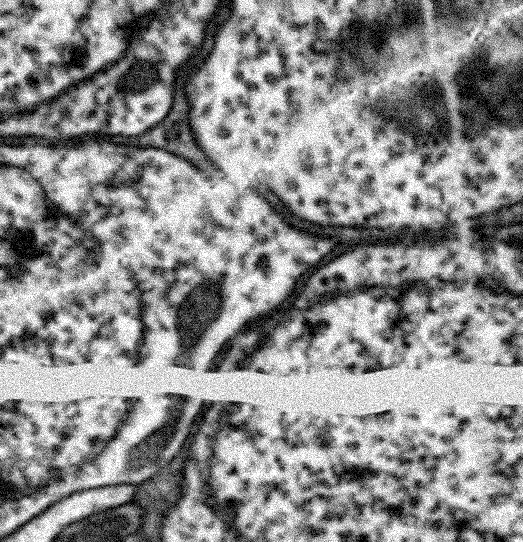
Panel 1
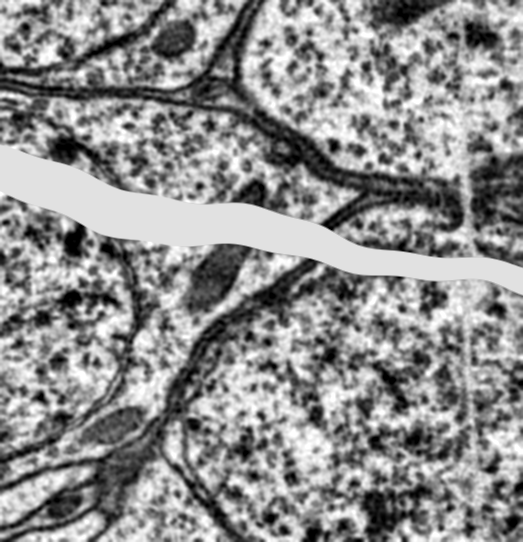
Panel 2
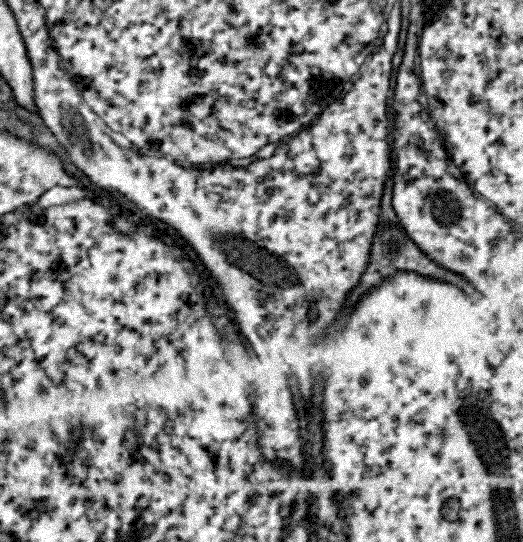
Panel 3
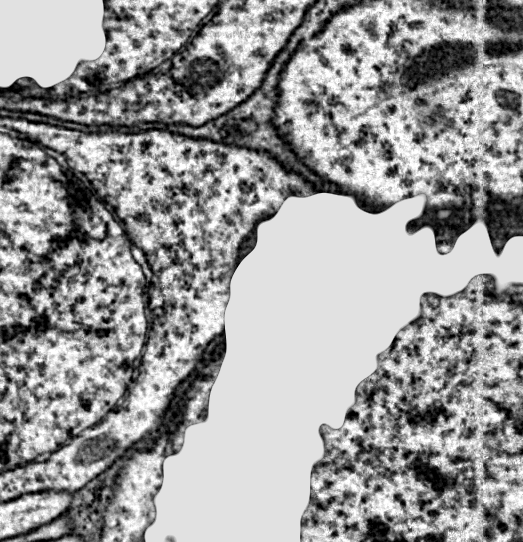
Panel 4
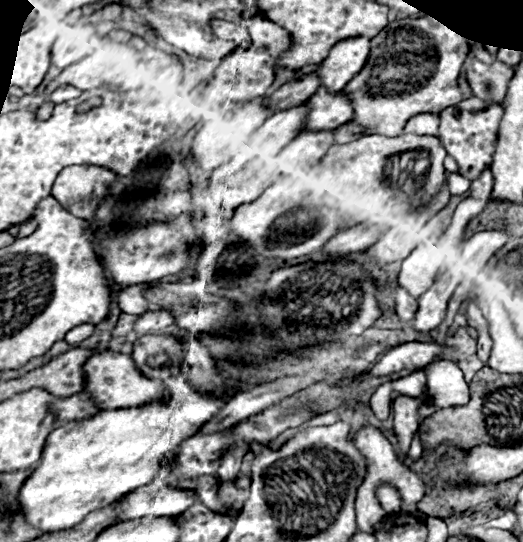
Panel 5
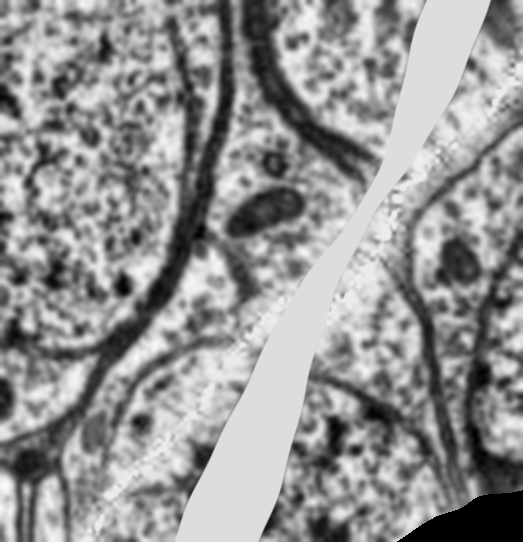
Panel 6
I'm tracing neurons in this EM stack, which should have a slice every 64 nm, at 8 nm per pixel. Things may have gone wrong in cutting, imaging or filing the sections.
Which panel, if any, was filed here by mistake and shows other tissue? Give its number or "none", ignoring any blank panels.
5

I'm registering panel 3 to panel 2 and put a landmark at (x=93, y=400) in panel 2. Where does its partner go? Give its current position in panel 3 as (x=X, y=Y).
(x=107, y=118)

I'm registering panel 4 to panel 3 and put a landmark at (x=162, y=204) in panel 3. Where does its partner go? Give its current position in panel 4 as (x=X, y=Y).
(x=189, y=359)

